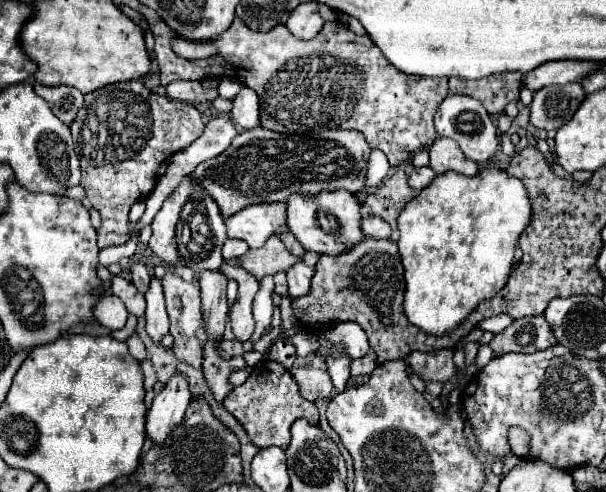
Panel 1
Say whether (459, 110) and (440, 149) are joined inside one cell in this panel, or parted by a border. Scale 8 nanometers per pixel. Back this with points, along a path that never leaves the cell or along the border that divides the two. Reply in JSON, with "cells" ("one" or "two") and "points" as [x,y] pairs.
{"cells":"two","points":[[438,137],[447,137],[454,140],[459,145],[460,151],[463,151],[463,154],[469,160],[481,166]]}

